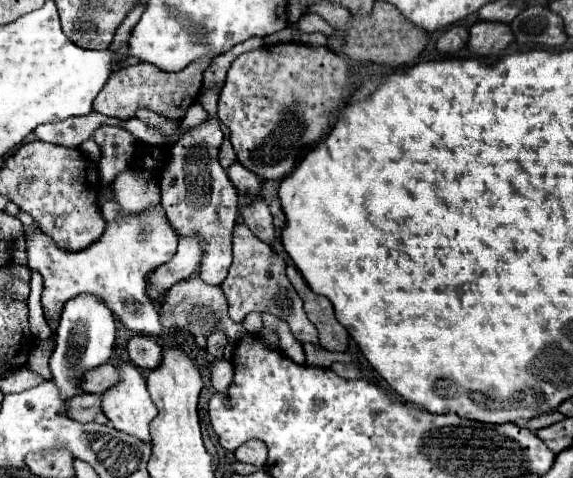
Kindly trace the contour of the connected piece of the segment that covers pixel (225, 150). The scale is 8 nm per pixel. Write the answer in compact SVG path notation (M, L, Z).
M224 139L224 141L222 141L218 157L220 157L218 161L220 161L220 165L222 165L224 169L228 169L228 165L236 163L236 153L234 153L234 149L232 149L232 145L230 145L230 139Z

